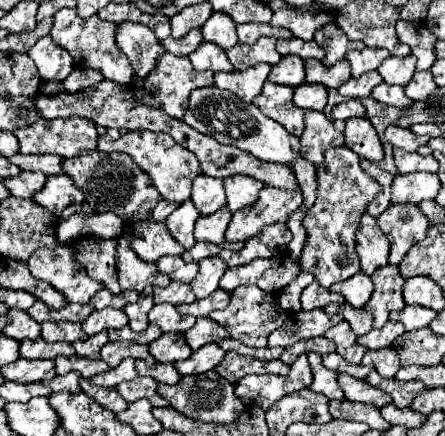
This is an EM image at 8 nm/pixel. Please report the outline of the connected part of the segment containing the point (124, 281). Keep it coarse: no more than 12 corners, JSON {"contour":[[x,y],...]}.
{"contour":[[131,233],[117,245],[123,291],[167,287],[171,279],[131,253]]}

